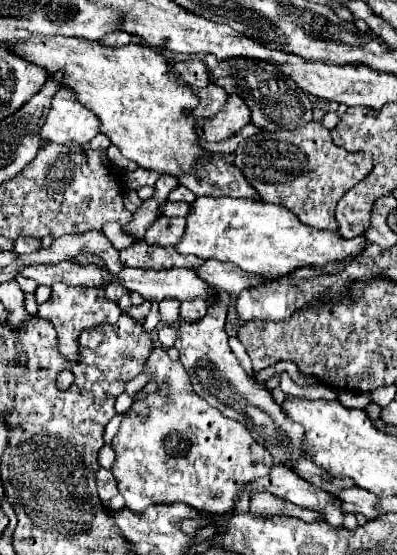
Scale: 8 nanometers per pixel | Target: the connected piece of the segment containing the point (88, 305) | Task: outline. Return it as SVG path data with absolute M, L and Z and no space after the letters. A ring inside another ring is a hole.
M53 286L53 292L45 304L39 306L37 316L53 322L59 338L59 352L77 360L77 336L83 328L93 328L97 324L115 324L121 316L117 302L105 298L105 288L85 288L85 286Z

